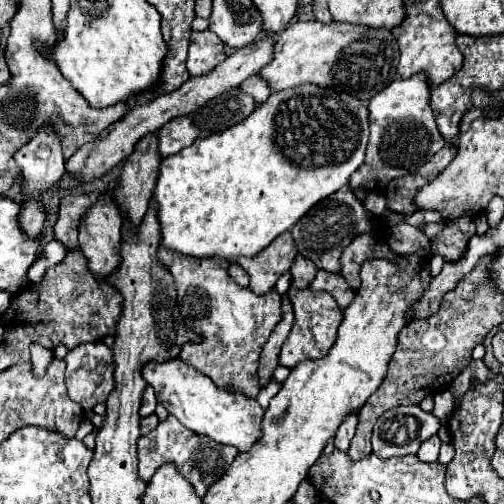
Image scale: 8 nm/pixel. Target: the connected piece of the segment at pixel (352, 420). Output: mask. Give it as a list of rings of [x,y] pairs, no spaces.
[[[358,411],[356,413],[350,413],[344,419],[344,423],[338,427],[338,431],[336,431],[336,449],[340,449],[340,451],[346,451],[348,449],[352,437],[354,437],[356,425],[358,425]]]

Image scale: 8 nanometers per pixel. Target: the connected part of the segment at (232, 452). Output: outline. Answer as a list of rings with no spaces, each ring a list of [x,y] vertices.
[[[168,415],[164,421],[158,423],[158,427],[140,437],[138,439],[138,457],[140,457],[140,477],[144,481],[150,481],[150,477],[156,473],[156,469],[162,463],[176,463],[178,471],[192,483],[194,491],[198,497],[204,497],[208,491],[208,485],[212,481],[216,481],[216,477],[220,477],[234,461],[234,457],[238,455],[238,451],[230,445],[220,445],[204,435],[192,433],[190,429],[186,429],[184,425],[178,423],[176,417]]]

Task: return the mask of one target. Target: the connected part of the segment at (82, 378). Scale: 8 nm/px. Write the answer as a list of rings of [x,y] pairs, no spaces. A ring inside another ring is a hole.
[[[92,341],[92,343],[82,343],[76,349],[68,351],[66,355],[66,387],[68,387],[68,397],[76,403],[80,403],[86,411],[94,409],[98,403],[106,403],[108,393],[114,389],[114,361],[110,355],[110,349],[104,343]]]

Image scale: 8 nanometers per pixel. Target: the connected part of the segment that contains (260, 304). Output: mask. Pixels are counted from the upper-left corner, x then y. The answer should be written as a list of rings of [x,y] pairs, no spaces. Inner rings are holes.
[[[164,247],[158,249],[158,257],[176,281],[180,311],[188,325],[202,337],[200,343],[184,345],[180,359],[208,375],[220,389],[232,387],[246,397],[256,397],[260,391],[256,365],[264,343],[282,319],[280,293],[276,287],[264,295],[256,295],[250,289],[236,285],[228,275],[230,261],[196,261],[196,257],[168,253]]]

